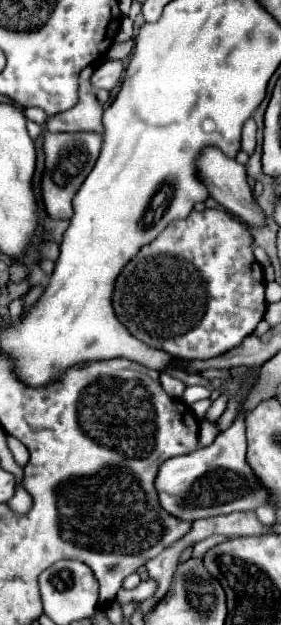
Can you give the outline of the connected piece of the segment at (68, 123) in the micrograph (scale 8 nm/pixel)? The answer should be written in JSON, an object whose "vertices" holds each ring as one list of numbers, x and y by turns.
{"vertices":[[88,66,80,74,80,100,74,108,52,116,46,122,46,130,50,132,96,132,102,136,102,112,104,106,98,102,96,92,90,84,94,68]]}

